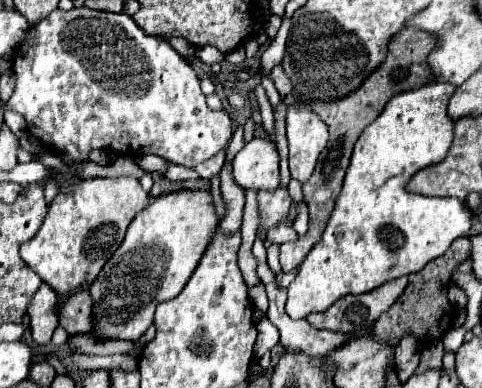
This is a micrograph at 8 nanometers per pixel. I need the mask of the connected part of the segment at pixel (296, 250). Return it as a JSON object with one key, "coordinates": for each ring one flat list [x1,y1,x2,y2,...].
{"coordinates":[[404,28,402,32,398,32,390,46,388,46,388,58,386,62,374,70,370,74,370,78,360,86,360,90,356,90,354,94,350,94,348,98,340,100,340,102,332,102,332,104,316,104,314,112,326,122,328,132,330,132,330,142,324,150,324,154,320,156,320,162,316,164,316,170,312,174,312,178,308,182,304,182,304,202,308,204,310,210,310,228,304,236,300,236,294,242,286,242,280,246,280,264,284,272,294,270,296,266,300,266,300,262,308,256,308,252,312,250,312,246,320,240,328,218,336,206,336,198,342,190,342,182,344,182,344,174,346,168,350,164,350,156,352,156,352,148,354,142,358,140,358,136,362,134,362,130,372,124,384,110,386,102,406,90,414,90,420,88,428,82,434,80,434,74,428,70,428,54,438,46,438,40,434,34,426,34,424,30,416,30,416,28]]}

